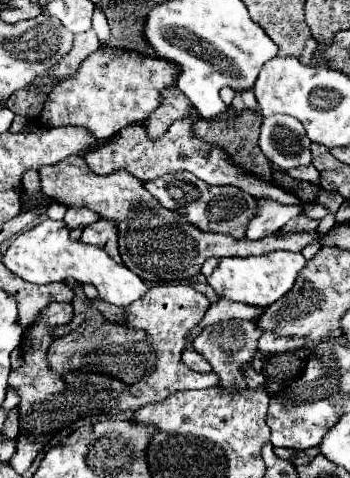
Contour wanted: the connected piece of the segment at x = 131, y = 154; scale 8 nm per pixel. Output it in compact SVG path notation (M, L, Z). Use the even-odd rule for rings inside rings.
M194 108L188 118L176 120L170 126L170 130L166 130L166 134L162 138L156 138L156 140L148 138L144 124L130 124L124 130L120 130L118 134L114 134L104 146L98 146L96 150L86 152L84 160L88 160L88 168L94 174L112 174L112 172L118 172L118 170L126 170L132 176L140 178L142 182L156 180L156 178L160 178L168 172L188 170L196 178L200 178L208 184L232 184L232 186L244 190L246 194L252 194L254 198L276 200L284 206L300 206L300 214L314 218L314 220L322 220L324 216L328 216L326 206L304 204L294 194L284 190L282 186L278 186L274 182L264 182L262 178L252 178L252 174L244 174L244 170L240 170L240 166L236 166L234 162L228 162L228 154L224 154L224 150L220 150L220 146L212 146L212 142L204 142L204 138L196 138L196 134L192 134L192 126L194 126L194 120L198 116L200 116L198 110Z

